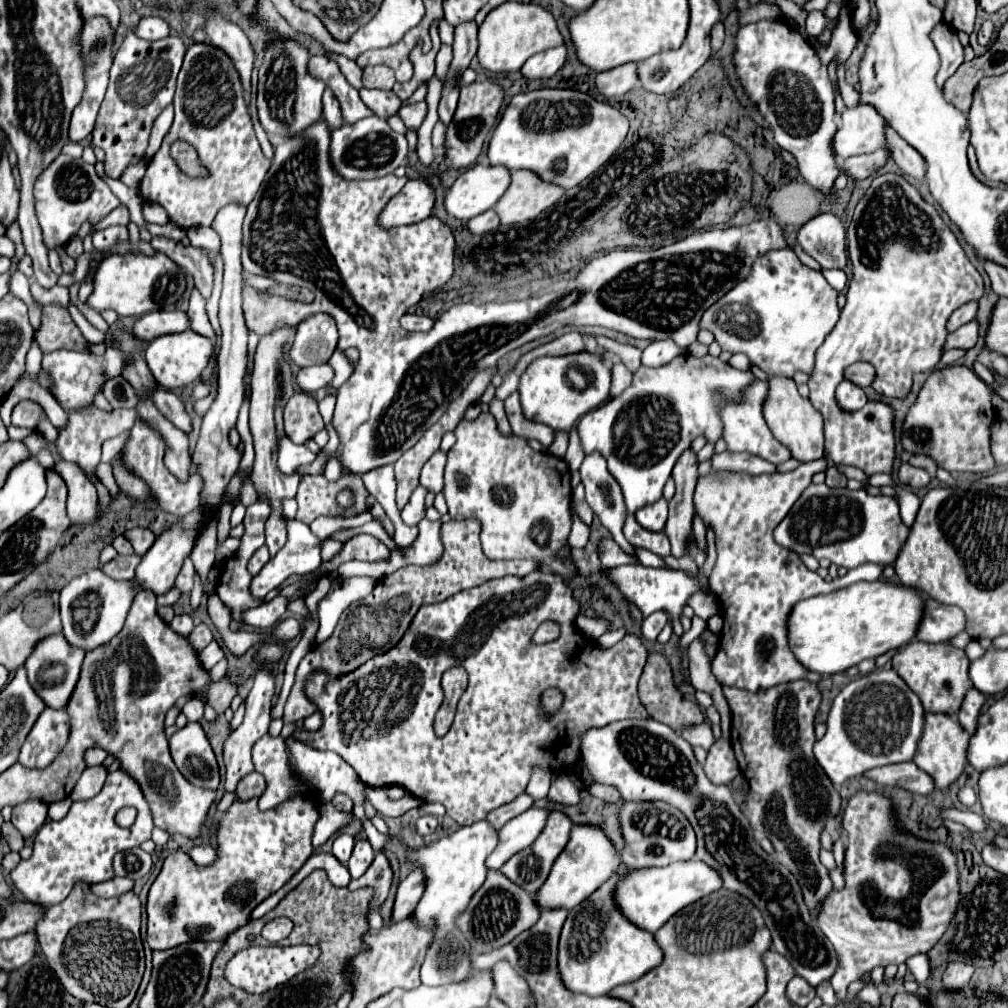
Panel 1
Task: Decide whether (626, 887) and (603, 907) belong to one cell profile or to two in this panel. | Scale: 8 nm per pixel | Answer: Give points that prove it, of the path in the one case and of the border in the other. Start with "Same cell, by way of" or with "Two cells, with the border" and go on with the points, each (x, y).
Two cells, with the border (616, 875), (618, 876), (618, 882), (614, 885), (612, 897), (619, 912), (622, 912), (622, 915), (629, 922), (641, 927), (641, 930), (653, 933)

